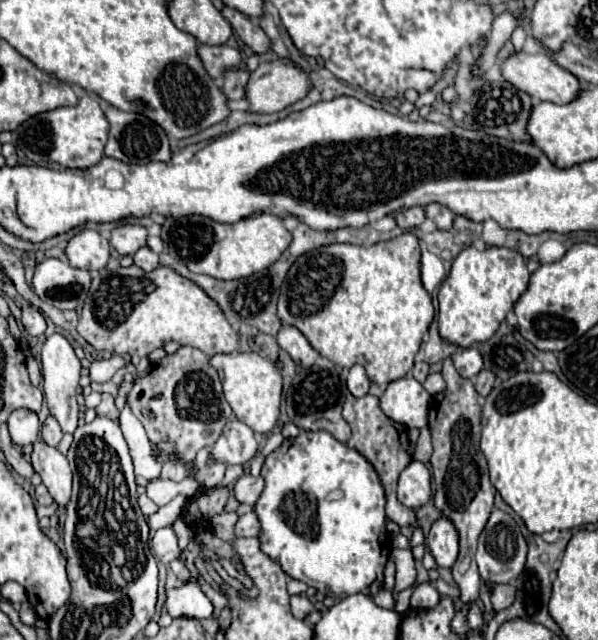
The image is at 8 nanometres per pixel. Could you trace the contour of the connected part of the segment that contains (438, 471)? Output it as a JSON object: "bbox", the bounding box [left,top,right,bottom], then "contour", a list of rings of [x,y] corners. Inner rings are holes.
{"bbox":[429,358,495,602],"contour":[[[451,358],[443,362],[443,380],[447,384],[445,392],[433,398],[433,406],[429,408],[429,428],[433,436],[433,480],[435,480],[435,496],[433,504],[441,512],[443,518],[453,522],[459,532],[459,560],[453,566],[453,578],[461,590],[463,602],[475,602],[479,598],[481,578],[475,564],[477,538],[487,524],[487,518],[493,510],[495,488],[489,482],[487,460],[479,452],[479,434],[481,434],[481,406],[479,394],[473,388],[473,382],[461,378],[457,370],[453,370]]]}

